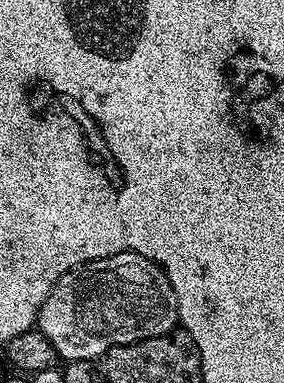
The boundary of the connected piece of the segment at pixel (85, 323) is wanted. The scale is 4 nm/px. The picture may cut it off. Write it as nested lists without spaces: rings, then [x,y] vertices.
[[[117,253],[79,265],[77,269],[69,269],[54,284],[48,299],[44,299],[38,312],[36,329],[47,337],[50,348],[55,350],[59,358],[69,363],[105,358],[106,352],[112,347],[130,345],[149,337],[162,337],[175,332],[178,324],[176,294],[172,291],[172,283],[168,283],[166,272],[156,262],[138,253]]]

